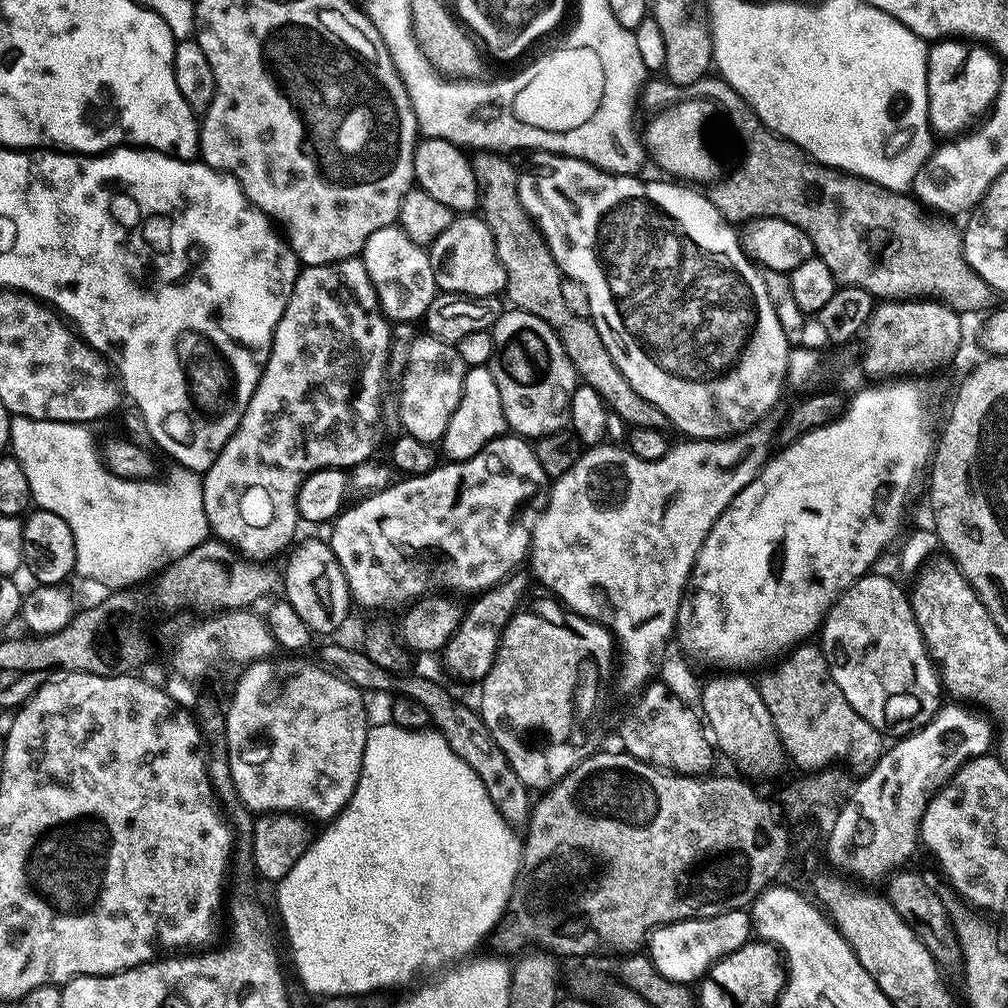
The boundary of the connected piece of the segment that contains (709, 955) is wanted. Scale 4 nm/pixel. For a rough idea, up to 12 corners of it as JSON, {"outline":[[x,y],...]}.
{"outline":[[733,908],[663,924],[646,952],[692,986],[749,943],[751,915]]}

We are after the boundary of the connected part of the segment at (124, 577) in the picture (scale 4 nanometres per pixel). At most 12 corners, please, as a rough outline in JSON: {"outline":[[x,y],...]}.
{"outline":[[12,416],[77,577],[128,590],[209,539],[201,473],[116,477],[79,426]]}

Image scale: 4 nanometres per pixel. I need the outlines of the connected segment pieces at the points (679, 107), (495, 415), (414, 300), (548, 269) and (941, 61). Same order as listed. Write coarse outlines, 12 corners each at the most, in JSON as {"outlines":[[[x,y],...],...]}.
{"outlines":[[[713,105],[661,108],[642,132],[651,163],[692,186],[720,164],[704,141]],[[469,367],[438,442],[452,462],[508,431],[491,367]],[[399,225],[360,255],[380,310],[419,321],[437,296],[427,251]],[[499,152],[471,157],[506,300],[542,318],[615,419],[664,432],[588,316],[562,298],[558,262]],[[959,38],[927,49],[926,119],[967,133],[1002,79],[992,49]]]}

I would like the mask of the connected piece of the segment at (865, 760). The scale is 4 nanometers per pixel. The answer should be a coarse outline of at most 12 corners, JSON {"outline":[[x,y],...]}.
{"outline":[[805,642],[758,680],[804,774],[870,772],[885,737]]}

